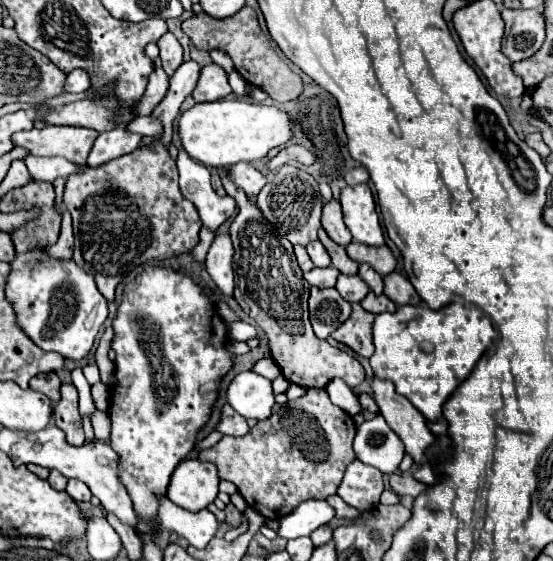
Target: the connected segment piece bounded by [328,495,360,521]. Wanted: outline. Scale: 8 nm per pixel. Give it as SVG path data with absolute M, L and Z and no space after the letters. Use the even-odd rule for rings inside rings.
M338 495L328 497L328 503L336 509L336 517L338 517L338 519L354 521L354 519L358 519L358 517L360 517L360 511L358 511L358 509L354 509L354 507L350 507L350 505L346 505Z

